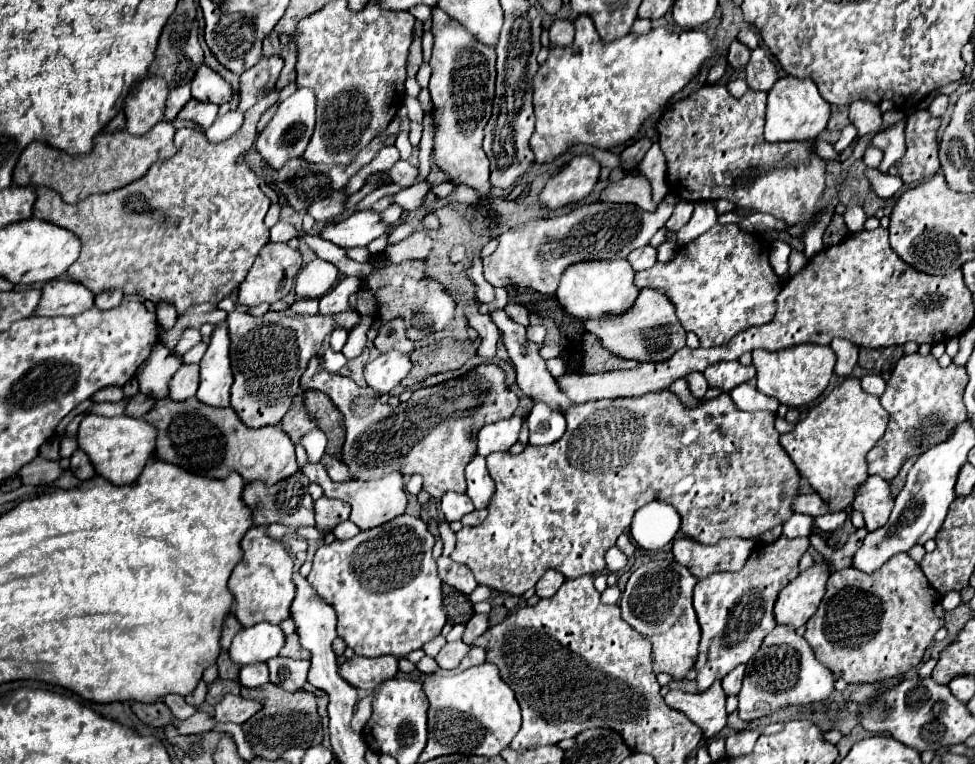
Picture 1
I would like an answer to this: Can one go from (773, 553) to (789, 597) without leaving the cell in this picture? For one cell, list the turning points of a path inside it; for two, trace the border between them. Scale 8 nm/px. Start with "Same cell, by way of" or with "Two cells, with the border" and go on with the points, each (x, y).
Two cells, with the border (779, 625), (776, 622), (774, 614), (775, 601), (777, 600), (777, 597), (779, 596), (781, 589), (783, 589), (783, 587), (786, 587), (800, 573)

